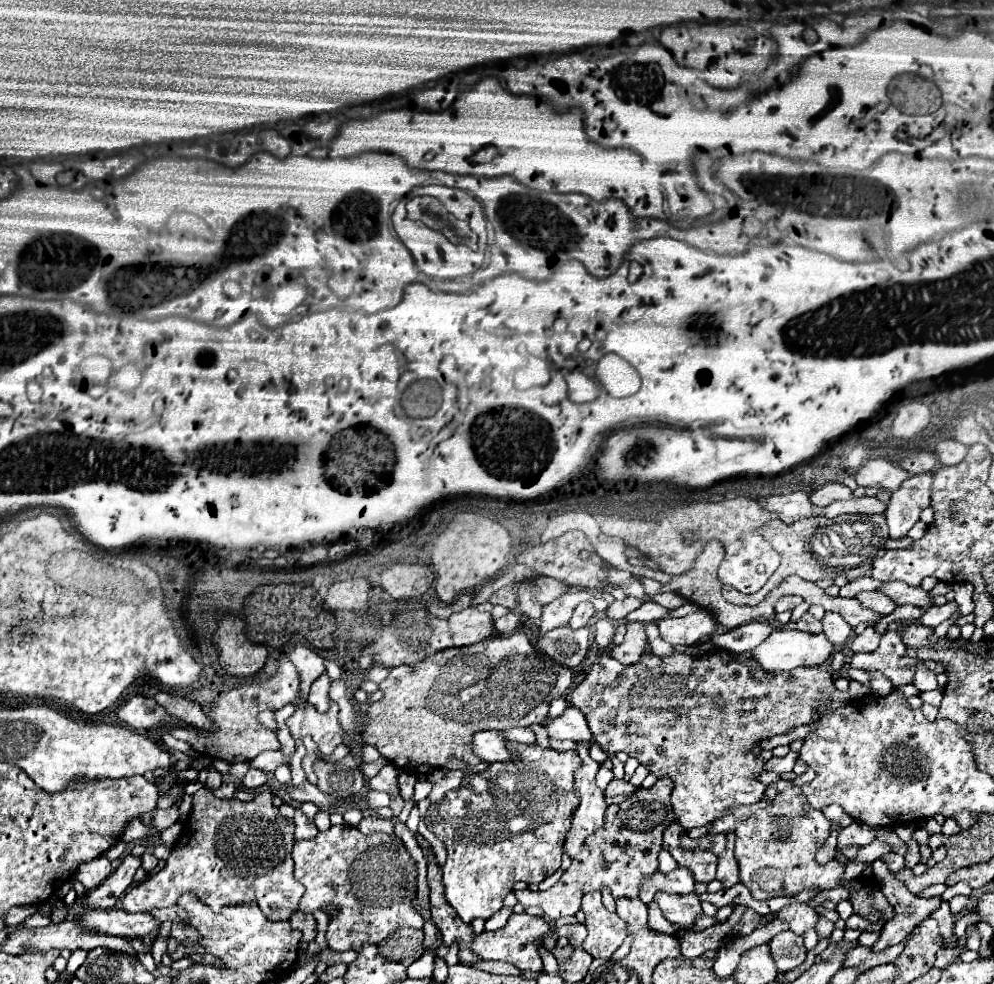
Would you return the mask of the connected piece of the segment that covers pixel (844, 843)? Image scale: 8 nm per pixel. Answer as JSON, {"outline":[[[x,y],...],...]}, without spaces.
{"outline":[[[853,821],[849,827],[841,829],[841,833],[839,833],[839,843],[837,843],[835,859],[839,863],[845,863],[847,859],[843,857],[841,849],[847,849],[851,845],[869,845],[873,839],[875,839],[875,831],[871,827],[867,827],[864,823]]]}

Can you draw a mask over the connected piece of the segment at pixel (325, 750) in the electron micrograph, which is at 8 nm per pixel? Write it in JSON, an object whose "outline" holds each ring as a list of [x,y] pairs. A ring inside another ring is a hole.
{"outline":[[[331,703],[327,713],[319,713],[313,705],[305,705],[303,709],[297,709],[293,717],[287,719],[287,727],[293,739],[303,739],[309,735],[313,737],[323,755],[331,755],[333,749],[343,741],[337,711],[339,707],[335,703]]]}

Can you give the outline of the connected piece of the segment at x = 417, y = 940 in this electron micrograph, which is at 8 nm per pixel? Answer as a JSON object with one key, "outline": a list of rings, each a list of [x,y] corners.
{"outline":[[[399,927],[391,937],[379,943],[379,955],[387,961],[399,961],[405,967],[423,955],[423,931],[411,927]]]}

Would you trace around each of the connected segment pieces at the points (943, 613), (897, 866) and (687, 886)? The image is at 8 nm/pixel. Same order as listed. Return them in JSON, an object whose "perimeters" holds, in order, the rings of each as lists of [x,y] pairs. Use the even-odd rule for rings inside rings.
{"perimeters":[[[[953,601],[941,606],[932,606],[925,609],[925,613],[919,617],[919,621],[925,623],[927,627],[937,627],[945,619],[949,619],[955,611],[957,611],[957,603],[953,603]]],[[[887,853],[887,855],[883,855],[883,861],[887,863],[887,867],[889,867],[893,873],[905,869],[905,859],[903,859],[901,855],[897,855],[897,853]]],[[[677,867],[675,871],[671,871],[669,875],[661,875],[661,873],[655,873],[653,877],[645,879],[643,881],[643,887],[641,887],[641,893],[639,893],[639,899],[643,903],[651,903],[653,901],[653,895],[657,891],[665,891],[665,893],[673,893],[673,895],[685,895],[685,893],[693,893],[693,875],[683,869],[683,867]]]]}

